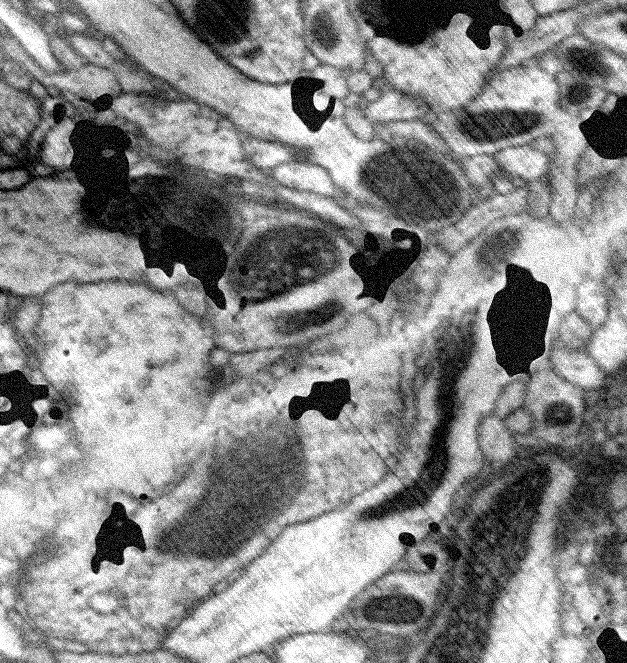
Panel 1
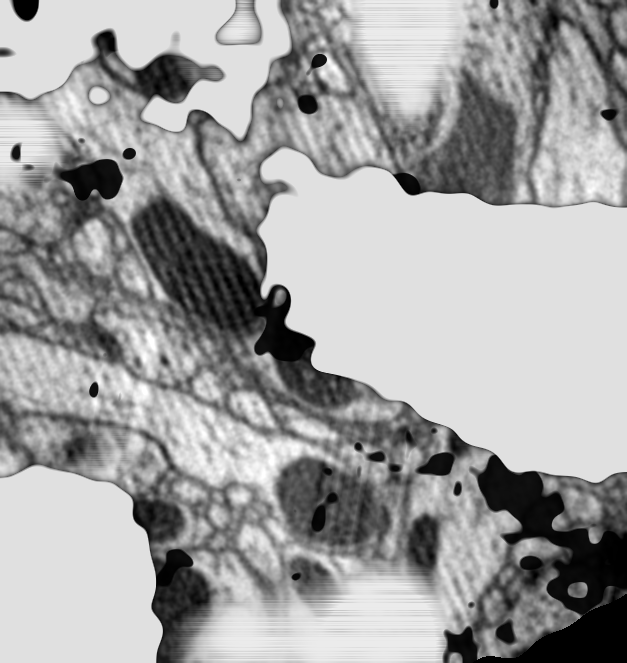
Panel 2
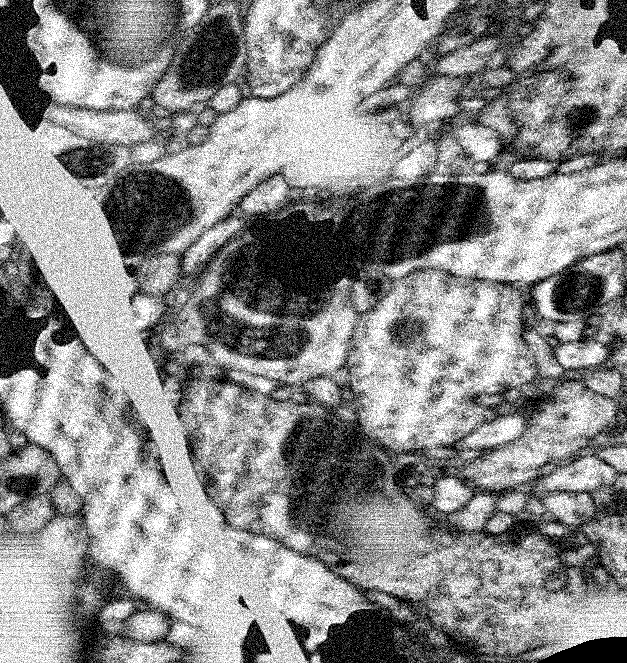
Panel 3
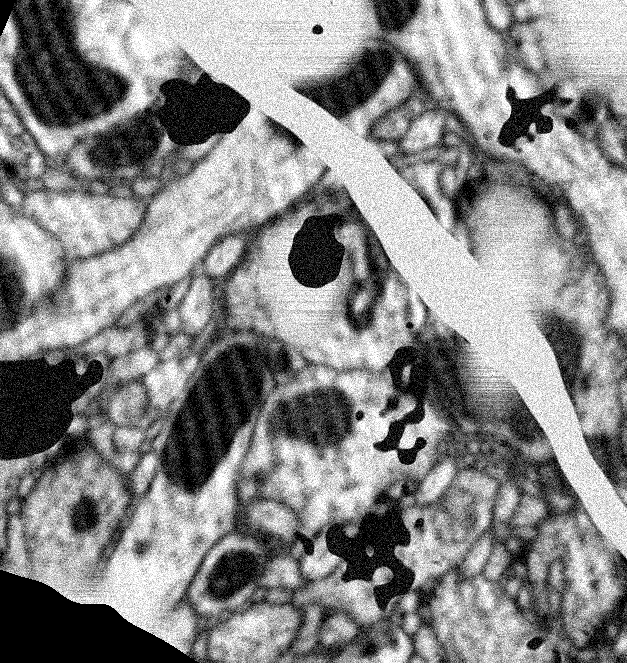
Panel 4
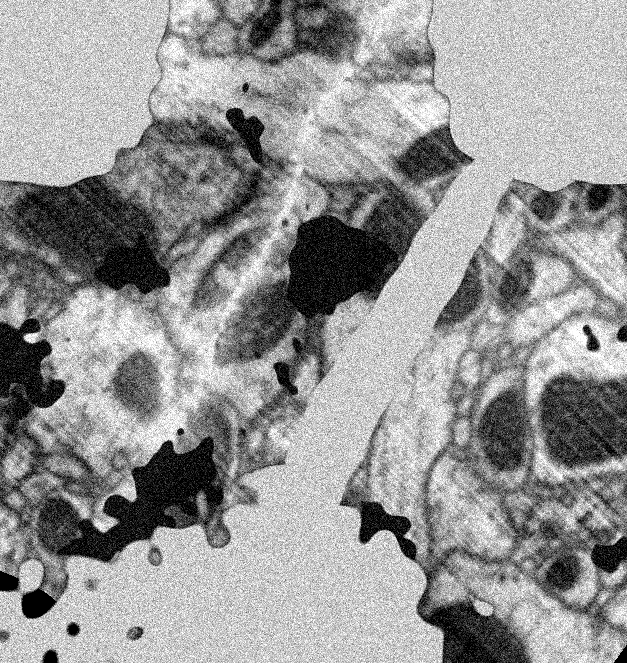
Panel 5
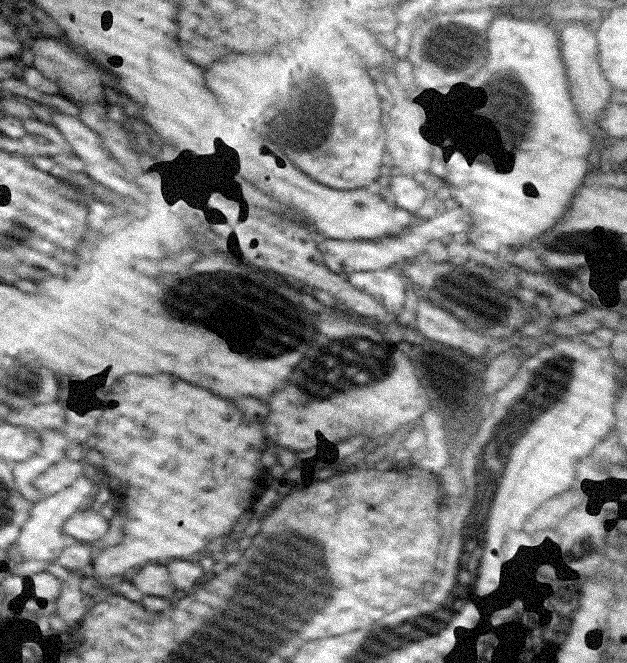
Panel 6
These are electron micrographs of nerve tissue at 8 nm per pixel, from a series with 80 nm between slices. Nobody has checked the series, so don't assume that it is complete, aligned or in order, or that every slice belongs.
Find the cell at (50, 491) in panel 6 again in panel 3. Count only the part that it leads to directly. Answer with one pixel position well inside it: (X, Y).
(605, 382)

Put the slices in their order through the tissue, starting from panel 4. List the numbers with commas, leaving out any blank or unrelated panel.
4, 5, 3, 2, 1, 6

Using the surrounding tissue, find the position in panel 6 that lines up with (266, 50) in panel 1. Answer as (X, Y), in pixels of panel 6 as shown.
(340, 155)

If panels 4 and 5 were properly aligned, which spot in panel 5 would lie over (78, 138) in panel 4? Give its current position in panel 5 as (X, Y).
(534, 452)

